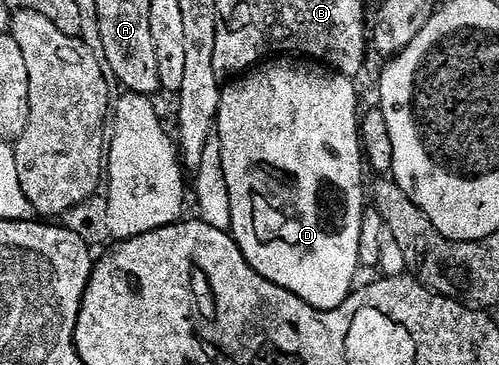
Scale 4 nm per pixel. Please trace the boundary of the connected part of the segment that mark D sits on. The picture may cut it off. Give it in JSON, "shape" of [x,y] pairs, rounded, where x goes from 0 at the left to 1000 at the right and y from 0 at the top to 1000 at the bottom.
{"shape":[[[563,156],[553,167],[531,167],[505,186],[497,200],[469,214],[461,238],[443,252],[439,299],[435,301],[433,367],[439,373],[443,427],[447,430],[447,474],[455,485],[455,518],[463,529],[463,641],[479,671],[487,704],[535,770],[575,792],[597,808],[615,836],[641,852],[667,852],[687,825],[695,825],[717,773],[715,742],[723,732],[719,704],[719,649],[727,638],[727,595],[735,564],[735,501],[731,512],[731,468],[735,447],[727,433],[723,400],[723,340],[719,304],[715,315],[715,238],[705,214],[661,189],[635,167],[613,167],[603,156]]]}

